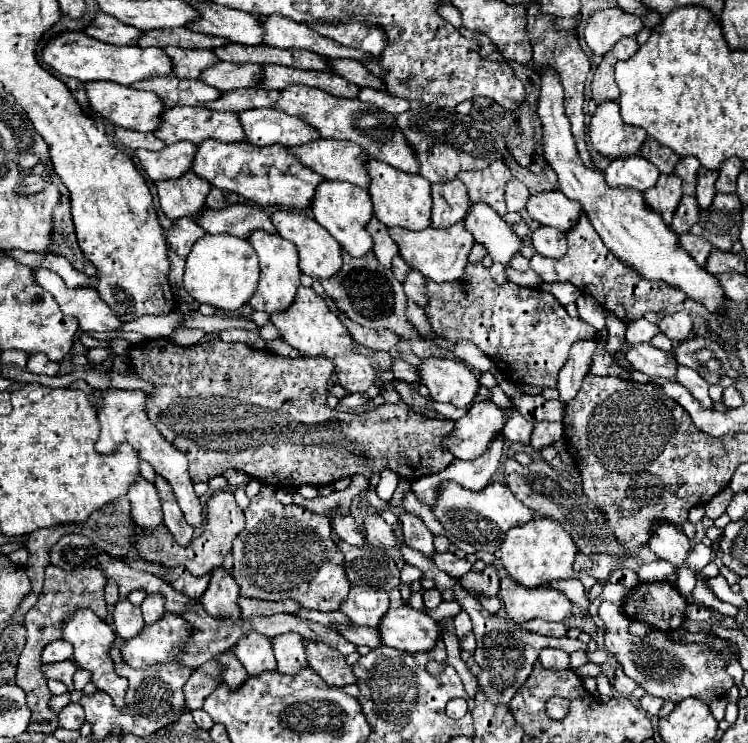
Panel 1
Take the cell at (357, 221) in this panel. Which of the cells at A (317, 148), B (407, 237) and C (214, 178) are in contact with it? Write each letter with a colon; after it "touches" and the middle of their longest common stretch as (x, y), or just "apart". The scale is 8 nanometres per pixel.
A: touches (346, 181)
B: apart
C: touches (314, 192)

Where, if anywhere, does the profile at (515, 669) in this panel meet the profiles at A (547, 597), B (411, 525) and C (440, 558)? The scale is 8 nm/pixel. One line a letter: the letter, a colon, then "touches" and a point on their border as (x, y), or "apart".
A: touches (511, 619)
B: touches (416, 549)
C: touches (443, 571)

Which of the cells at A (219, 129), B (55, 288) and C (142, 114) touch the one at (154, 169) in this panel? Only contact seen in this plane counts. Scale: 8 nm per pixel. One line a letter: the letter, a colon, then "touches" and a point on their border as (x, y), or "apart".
A: touches (181, 141)
B: apart
C: apart

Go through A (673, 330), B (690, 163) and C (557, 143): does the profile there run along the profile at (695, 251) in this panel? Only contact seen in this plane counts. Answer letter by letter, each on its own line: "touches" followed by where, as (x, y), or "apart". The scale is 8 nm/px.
A: apart
B: apart
C: touches (688, 253)

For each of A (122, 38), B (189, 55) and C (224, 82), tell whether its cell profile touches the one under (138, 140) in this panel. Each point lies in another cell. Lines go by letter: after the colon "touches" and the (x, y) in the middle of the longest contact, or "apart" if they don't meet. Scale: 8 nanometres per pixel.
A: apart
B: apart
C: apart

